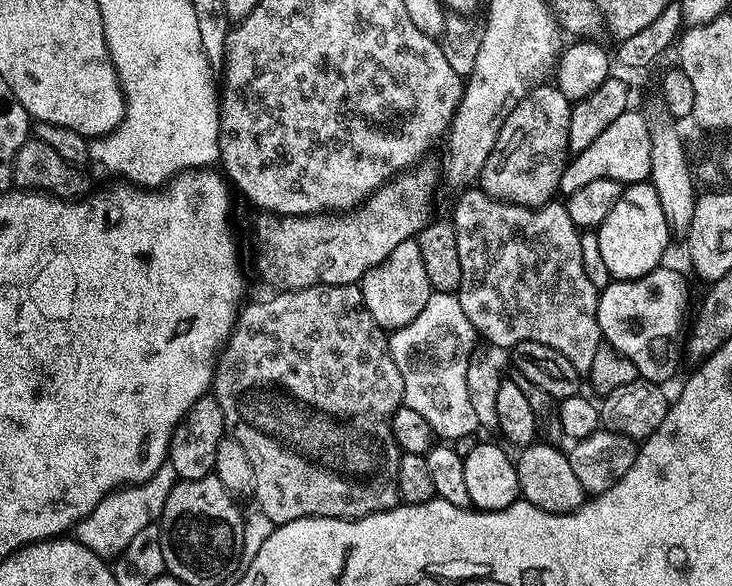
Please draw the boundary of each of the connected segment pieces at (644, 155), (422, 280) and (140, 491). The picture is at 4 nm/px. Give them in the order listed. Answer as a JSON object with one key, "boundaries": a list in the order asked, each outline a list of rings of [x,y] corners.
{"boundaries":[[[[635,110],[623,112],[606,126],[606,130],[602,130],[602,134],[598,134],[598,138],[594,138],[594,142],[590,142],[590,146],[586,146],[586,150],[569,159],[560,179],[560,192],[567,197],[589,182],[598,182],[598,178],[616,180],[622,186],[647,181],[652,174],[651,149],[652,130],[647,119],[643,115],[640,117]]],[[[415,238],[401,242],[393,252],[386,254],[386,258],[367,272],[358,286],[362,290],[366,310],[370,310],[370,318],[385,330],[410,326],[425,309],[433,292],[430,278],[426,278],[426,265],[422,263],[422,250],[418,250]]],[[[166,462],[146,483],[117,489],[104,498],[90,515],[76,524],[74,538],[99,557],[107,560],[115,559],[130,544],[138,531],[159,519],[177,479],[176,471]]]]}

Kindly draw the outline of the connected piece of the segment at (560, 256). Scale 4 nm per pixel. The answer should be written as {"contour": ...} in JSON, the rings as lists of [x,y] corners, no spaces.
{"contour":[[[472,187],[457,198],[456,209],[450,213],[458,234],[458,259],[462,261],[458,297],[466,317],[477,333],[497,349],[511,350],[522,342],[542,342],[558,350],[574,370],[587,374],[602,337],[598,322],[598,289],[586,278],[586,270],[582,270],[581,229],[570,222],[570,214],[563,203],[549,202],[540,208],[527,208],[493,200],[479,187]]]}

